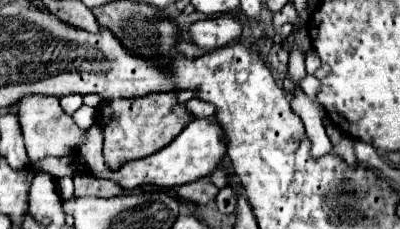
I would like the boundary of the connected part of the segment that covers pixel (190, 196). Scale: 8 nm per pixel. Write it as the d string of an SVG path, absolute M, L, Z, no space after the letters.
M198 179L198 181L192 181L192 183L186 183L182 187L176 189L176 197L178 199L184 199L184 201L190 201L194 205L206 205L208 201L212 201L216 197L216 187L210 185L210 179Z

